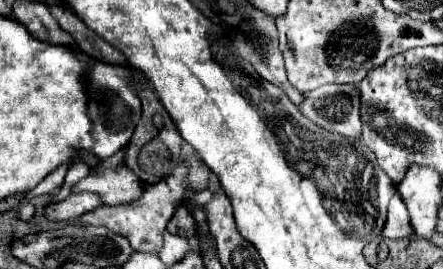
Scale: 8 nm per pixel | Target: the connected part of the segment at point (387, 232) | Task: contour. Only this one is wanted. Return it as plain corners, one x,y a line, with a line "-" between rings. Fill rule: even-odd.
393,196
389,202
389,214
387,222
383,226
383,236
387,238
409,238
415,236
411,224
409,224
409,214
405,204
399,200
399,196

